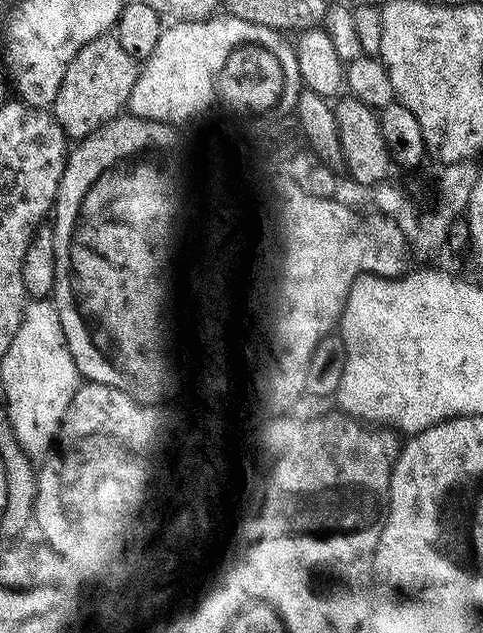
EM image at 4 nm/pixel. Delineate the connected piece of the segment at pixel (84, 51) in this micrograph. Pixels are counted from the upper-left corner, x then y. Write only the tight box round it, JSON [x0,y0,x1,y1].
[50,34,139,142]

